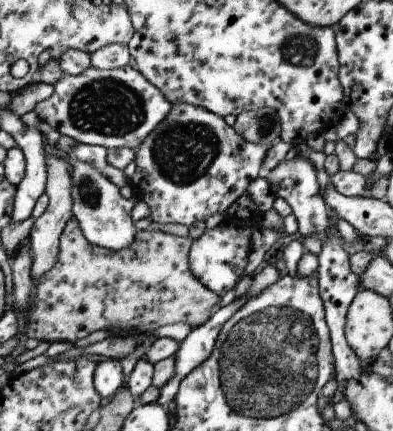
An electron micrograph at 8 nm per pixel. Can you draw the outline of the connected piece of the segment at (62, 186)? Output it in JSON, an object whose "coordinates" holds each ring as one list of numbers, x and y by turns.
{"coordinates":[[47,155,47,183,45,184,45,193,48,195,49,204,45,212,35,220,29,234,29,242,31,245,31,277,34,282,43,274,52,270,56,266,59,255,59,240,64,226,68,219,73,217,72,214,72,197,71,197,71,166,65,160,55,156]]}

